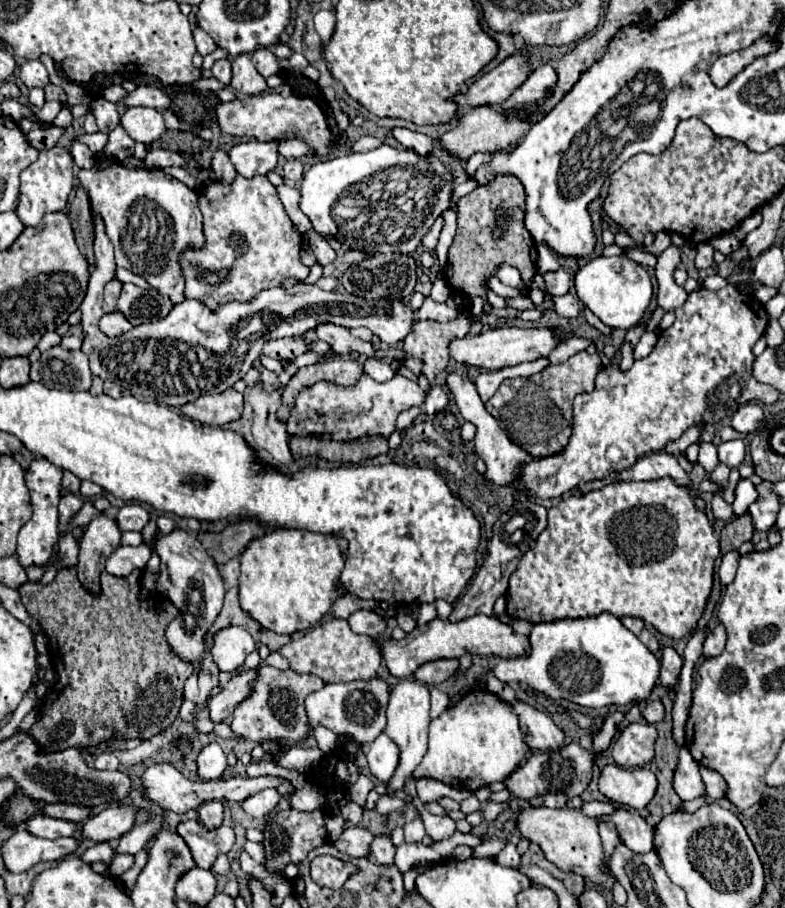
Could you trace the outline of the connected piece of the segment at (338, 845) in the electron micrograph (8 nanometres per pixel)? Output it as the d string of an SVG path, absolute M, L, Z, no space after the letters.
M350 826L342 832L342 836L338 840L332 842L332 846L352 858L362 858L368 854L370 850L370 842L372 842L374 834L364 830L364 828L358 828L358 826Z

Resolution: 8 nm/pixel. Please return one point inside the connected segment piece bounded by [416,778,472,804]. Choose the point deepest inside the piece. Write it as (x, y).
(429, 790)

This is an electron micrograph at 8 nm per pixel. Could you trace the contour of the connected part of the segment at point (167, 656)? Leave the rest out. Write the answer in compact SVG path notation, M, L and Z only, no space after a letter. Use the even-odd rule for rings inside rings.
M62 568L50 584L26 582L18 588L24 608L34 620L40 622L48 638L48 654L60 678L54 688L58 696L46 696L42 700L40 720L30 728L30 734L36 738L38 746L44 752L58 752L70 746L84 750L86 746L98 744L112 736L148 740L168 730L176 720L184 696L182 684L186 678L192 676L194 668L190 662L184 662L180 656L172 652L164 636L166 626L176 618L174 604L166 598L162 610L156 604L148 604L146 608L138 600L140 578L142 572L134 572L132 576L122 578L102 572L102 592L94 596L82 588L76 576L66 576L66 568ZM130 624L132 634L114 634L114 630L120 630Z

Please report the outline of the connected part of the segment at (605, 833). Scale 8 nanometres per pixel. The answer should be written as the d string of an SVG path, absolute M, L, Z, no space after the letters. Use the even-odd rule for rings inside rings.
M598 822L598 830L600 830L600 840L602 840L602 848L604 848L604 854L610 856L612 850L622 842L614 830L614 826L610 826L608 822Z

